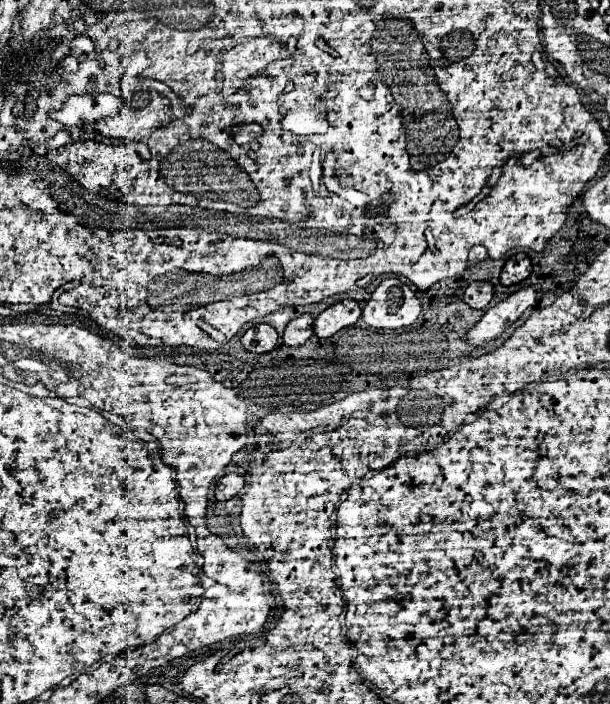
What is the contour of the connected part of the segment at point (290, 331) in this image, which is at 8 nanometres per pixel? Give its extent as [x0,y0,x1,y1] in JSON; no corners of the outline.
[282,314,314,348]

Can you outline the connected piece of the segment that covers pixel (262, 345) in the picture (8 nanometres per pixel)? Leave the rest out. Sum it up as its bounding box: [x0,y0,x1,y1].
[242,324,278,354]

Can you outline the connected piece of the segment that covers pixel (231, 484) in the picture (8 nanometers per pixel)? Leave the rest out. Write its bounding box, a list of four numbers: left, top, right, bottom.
[216,472,244,500]

